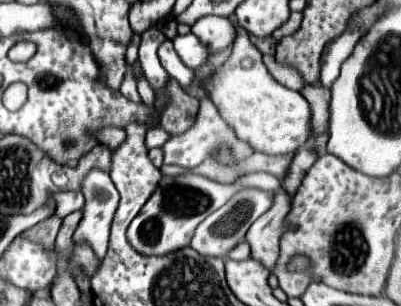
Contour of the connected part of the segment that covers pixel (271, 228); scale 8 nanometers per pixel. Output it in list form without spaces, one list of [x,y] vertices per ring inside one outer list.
[[[280,190],[272,208],[260,220],[256,220],[246,234],[246,242],[250,244],[250,258],[260,262],[266,270],[272,270],[272,266],[276,264],[278,238],[286,230],[284,218],[288,210],[290,198]]]

